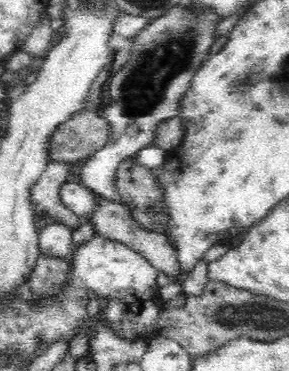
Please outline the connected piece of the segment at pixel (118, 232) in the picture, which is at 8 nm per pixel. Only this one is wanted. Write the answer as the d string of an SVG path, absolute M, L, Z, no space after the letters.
M95 194L95 197L97 197L97 205L99 206L93 211L94 213L92 213L90 219L81 219L82 224L87 223L92 225L93 230L100 237L113 239L114 241L126 244L130 249L144 256L158 272L162 271L165 273L170 280L185 282L191 271L183 273L179 269L177 251L168 241L166 234L154 233L153 231L144 229L130 216L127 207L124 207L122 204L118 204L118 202L114 202L114 200L110 200L110 198L106 198L106 196L100 194Z

